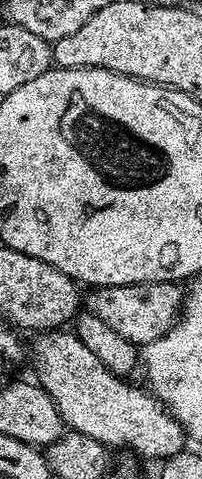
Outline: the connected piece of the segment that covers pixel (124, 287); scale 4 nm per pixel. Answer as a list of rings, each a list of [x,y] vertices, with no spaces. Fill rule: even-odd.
[[[143,282],[142,284],[122,284],[121,286],[98,286],[89,289],[86,294],[87,313],[98,316],[106,328],[118,332],[126,340],[136,343],[143,348],[147,342],[153,342],[161,338],[172,327],[182,310],[184,290],[175,282]]]

